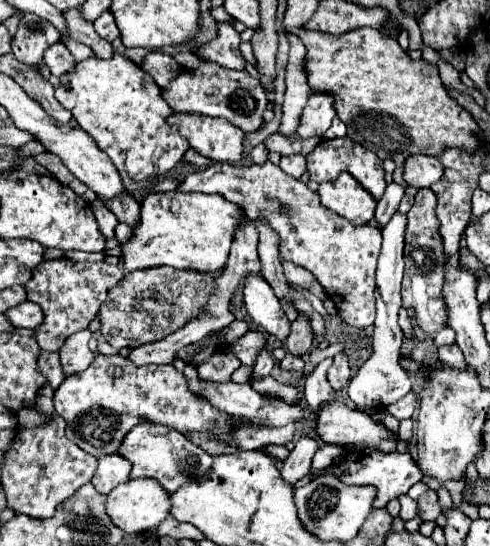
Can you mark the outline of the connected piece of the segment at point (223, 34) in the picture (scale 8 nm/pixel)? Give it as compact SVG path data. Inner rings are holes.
M217 22L217 36L207 44L197 46L195 54L201 60L217 62L219 66L225 68L235 68L235 70L245 68L245 60L239 52L239 32L225 22Z

